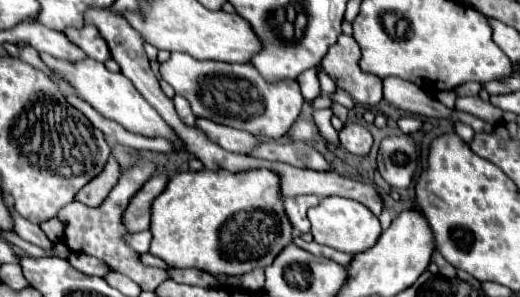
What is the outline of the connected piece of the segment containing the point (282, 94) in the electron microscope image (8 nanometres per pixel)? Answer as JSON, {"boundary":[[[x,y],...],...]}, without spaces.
{"boundary":[[[174,52],[164,64],[160,64],[160,76],[184,96],[194,114],[212,122],[248,130],[254,136],[280,138],[284,136],[300,114],[304,104],[300,86],[296,80],[268,82],[252,64],[226,64],[226,62],[200,62],[190,54]]]}

